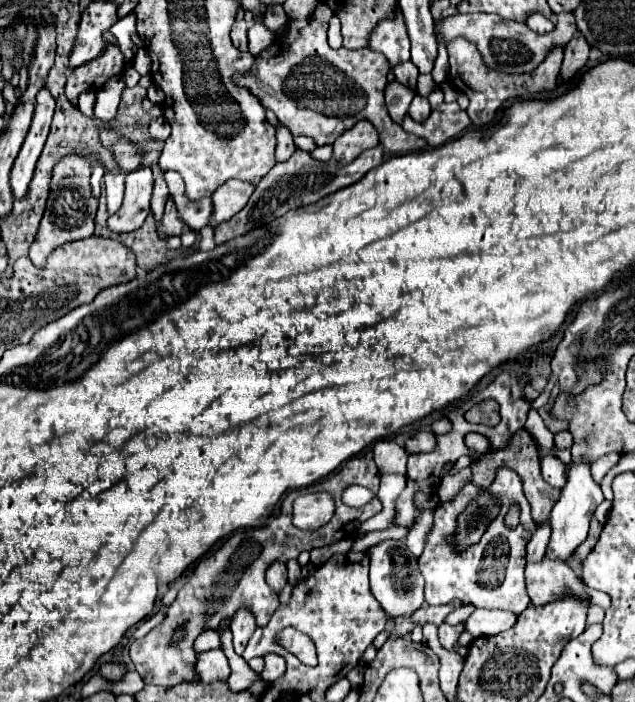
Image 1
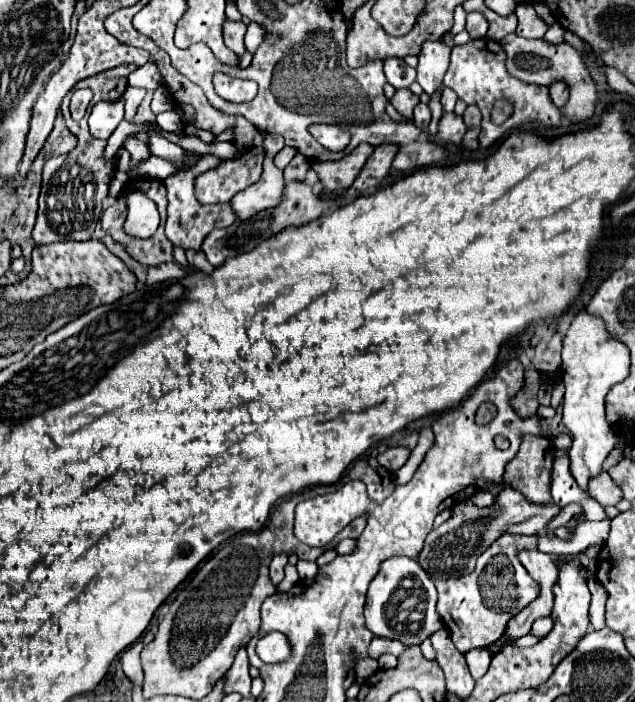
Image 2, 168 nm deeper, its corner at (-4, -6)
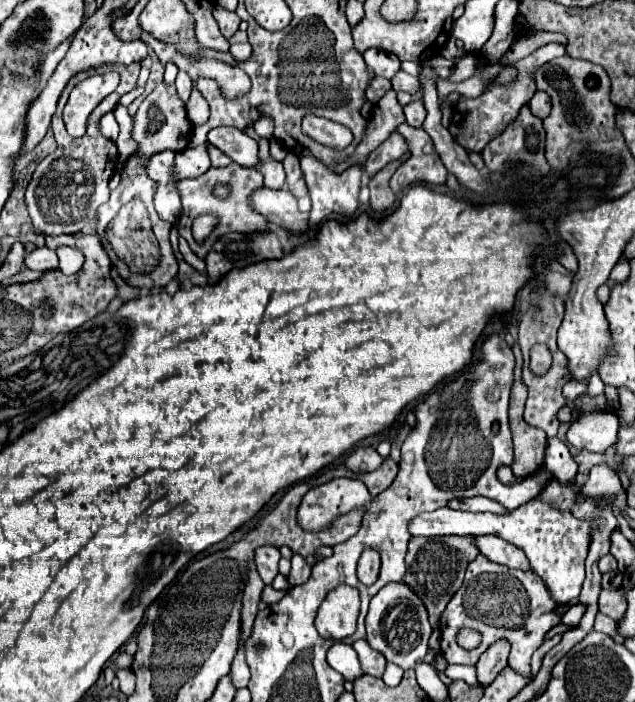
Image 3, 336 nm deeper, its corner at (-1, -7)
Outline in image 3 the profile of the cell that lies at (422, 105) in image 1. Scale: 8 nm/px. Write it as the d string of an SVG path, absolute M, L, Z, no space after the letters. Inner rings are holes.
M420 98L412 100L408 106L404 106L404 114L406 114L406 122L414 128L420 128L424 124L424 118L426 118L426 108L422 104Z

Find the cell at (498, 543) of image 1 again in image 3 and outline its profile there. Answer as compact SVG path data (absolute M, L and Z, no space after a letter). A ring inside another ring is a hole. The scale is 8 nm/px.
M476 556L476 560L472 560L466 568L464 584L452 596L440 618L442 656L448 660L448 664L474 666L480 654L490 648L490 644L494 644L496 640L508 640L510 642L508 666L520 676L532 676L530 658L534 650L540 648L540 644L544 642L546 632L560 624L562 616L554 612L560 606L562 604L556 604L556 600L548 596L548 588L534 572L512 570L508 566L494 564L484 556ZM464 626L474 628L482 634L482 644L476 650L466 652L456 644L456 634Z

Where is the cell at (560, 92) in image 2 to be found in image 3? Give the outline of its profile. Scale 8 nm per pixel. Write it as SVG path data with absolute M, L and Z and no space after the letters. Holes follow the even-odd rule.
M536 92L534 98L530 100L530 110L538 116L538 118L546 118L550 114L550 96L546 92Z

